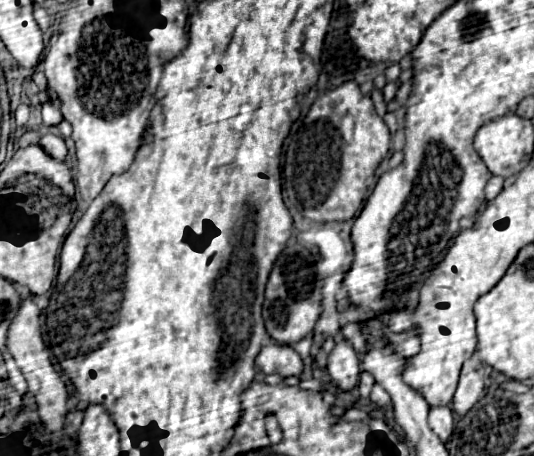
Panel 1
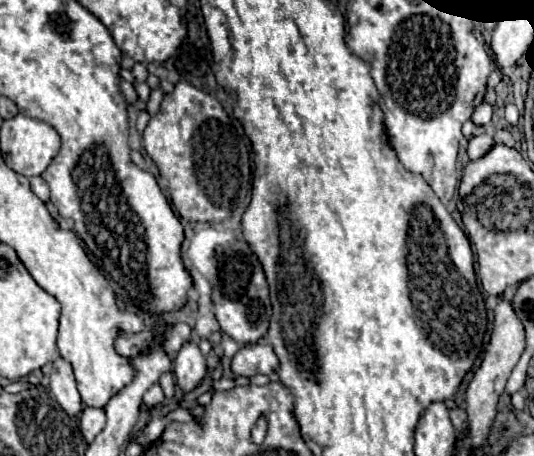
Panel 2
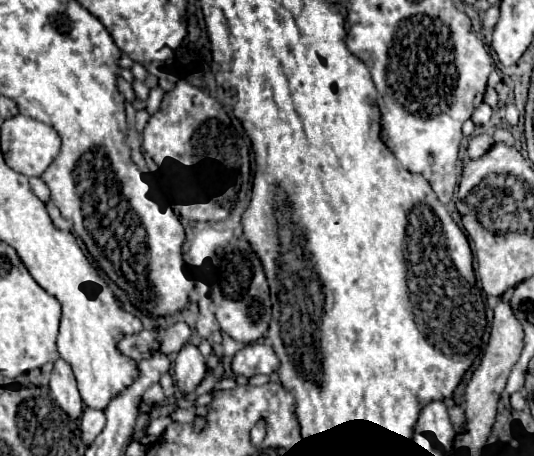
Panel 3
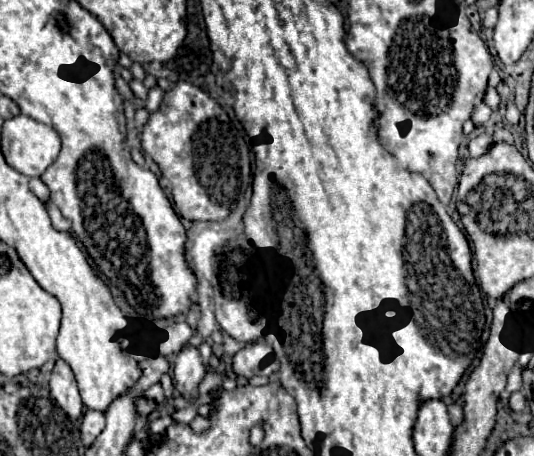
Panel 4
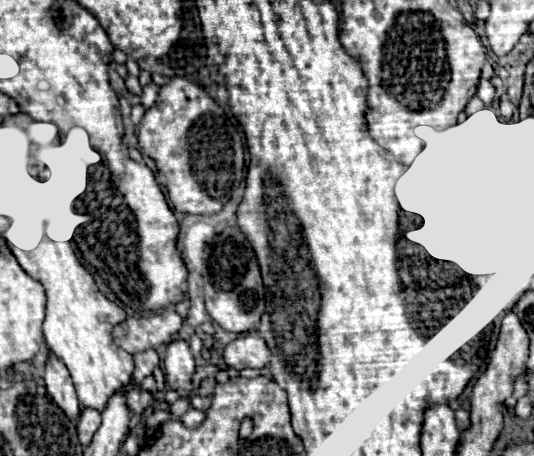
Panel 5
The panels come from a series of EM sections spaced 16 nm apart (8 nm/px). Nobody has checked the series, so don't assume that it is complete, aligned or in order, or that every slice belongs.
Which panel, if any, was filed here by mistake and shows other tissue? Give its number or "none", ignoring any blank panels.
none

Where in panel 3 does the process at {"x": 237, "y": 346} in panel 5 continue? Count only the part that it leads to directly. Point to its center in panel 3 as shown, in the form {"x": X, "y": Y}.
{"x": 258, "y": 359}

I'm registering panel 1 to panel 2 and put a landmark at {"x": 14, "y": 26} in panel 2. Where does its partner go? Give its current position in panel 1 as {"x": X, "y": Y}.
{"x": 519, "y": 26}

